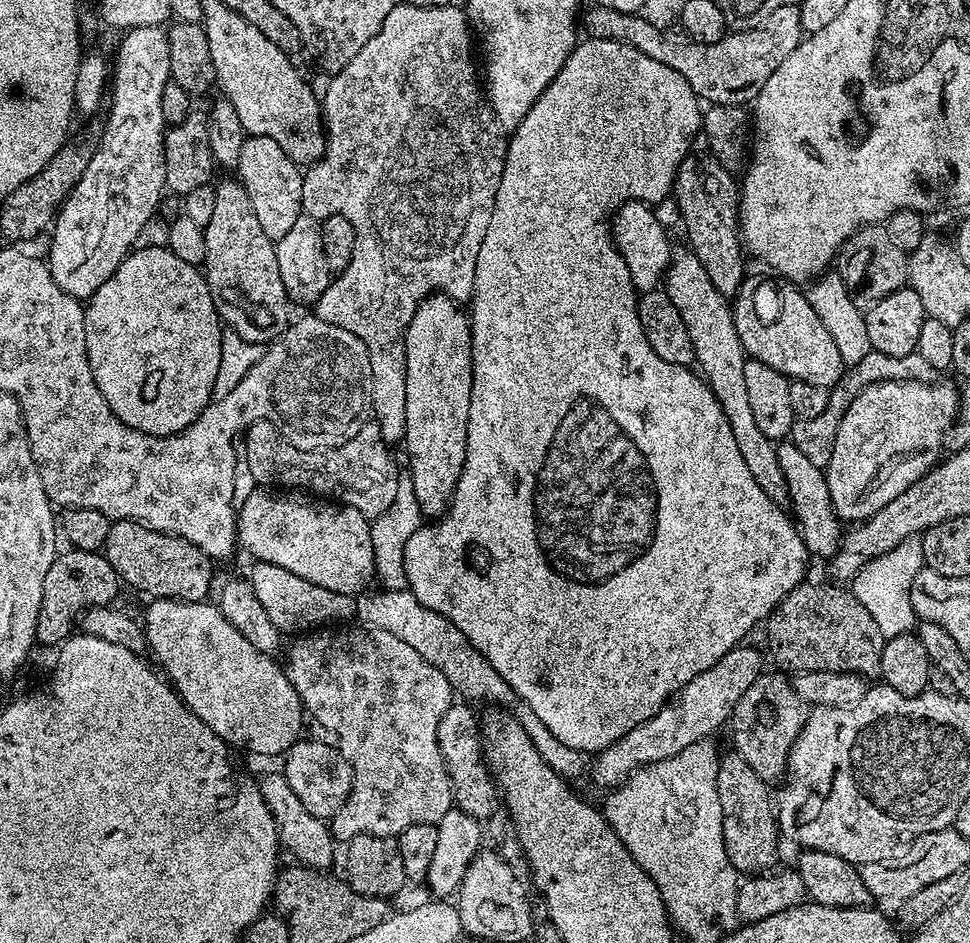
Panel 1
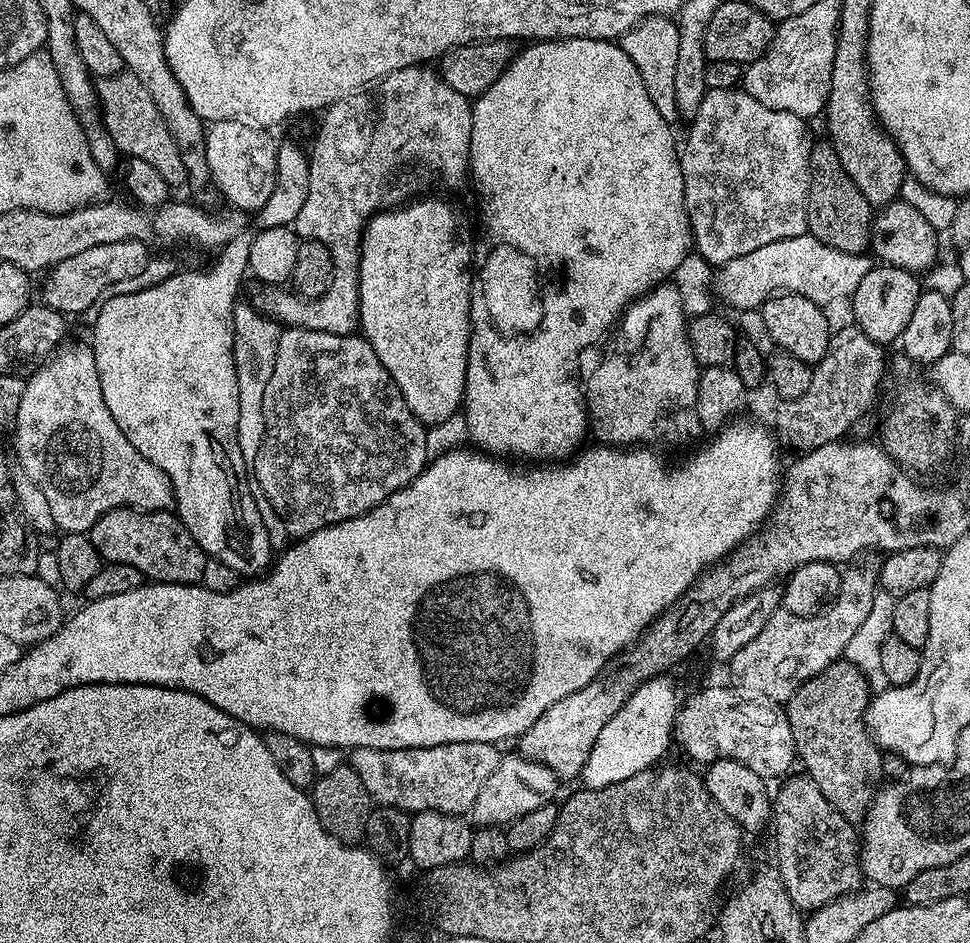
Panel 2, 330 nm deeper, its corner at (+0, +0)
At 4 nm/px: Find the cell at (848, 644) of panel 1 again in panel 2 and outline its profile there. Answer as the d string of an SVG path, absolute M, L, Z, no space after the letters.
M841 658L806 681L786 701L790 730L794 734L799 763L801 765L804 763L803 771L811 776L812 781L822 790L822 794L826 794L826 802L837 808L853 826L859 825L868 814L868 807L878 791L877 785L881 783L880 767L884 764L883 758L885 759L876 741L873 740L868 725L864 722L869 699L867 678L849 660Z

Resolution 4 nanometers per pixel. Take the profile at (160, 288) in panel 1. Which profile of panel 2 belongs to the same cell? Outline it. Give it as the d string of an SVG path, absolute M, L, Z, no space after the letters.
M240 236L236 244L228 244L225 248L219 249L220 261L213 268L206 269L205 272L177 270L172 276L162 280L160 285L150 286L149 289L138 293L122 294L121 296L109 295L99 305L96 319L91 325L93 328L92 340L90 340L94 362L97 364L98 379L101 383L102 398L105 399L106 407L114 416L115 422L126 434L126 438L130 440L135 450L138 450L138 454L142 454L148 463L158 466L158 469L166 474L172 483L175 496L174 511L186 526L186 530L190 530L190 534L196 539L200 549L211 559L230 567L240 578L259 577L268 571L274 560L272 540L268 537L267 526L264 525L263 515L265 513L256 504L254 488L250 483L250 468L242 458L242 450L238 450L238 374L234 366L234 310L238 303L236 291L239 290L240 283L243 282L248 272L250 246L248 240Z

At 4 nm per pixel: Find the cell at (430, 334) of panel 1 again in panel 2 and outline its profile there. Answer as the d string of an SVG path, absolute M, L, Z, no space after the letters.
M416 198L411 202L405 202L397 207L389 208L382 212L377 212L367 224L364 225L364 234L360 238L360 326L359 331L365 340L370 342L370 346L374 350L374 354L378 354L378 362L382 362L382 366L386 366L386 370L394 378L394 382L402 390L402 398L406 398L406 406L410 406L410 410L422 423L426 426L437 424L438 422L446 422L446 418L457 415L461 411L464 402L464 387L466 386L466 366L468 365L468 334L472 331L472 319L470 318L470 302L472 301L472 278L474 275L474 236L472 240L472 232L464 225L464 220L447 204L444 200L424 200L428 198Z

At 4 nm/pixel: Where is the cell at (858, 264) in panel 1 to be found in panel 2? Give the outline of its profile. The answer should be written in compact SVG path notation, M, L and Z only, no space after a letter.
M817 143L810 154L810 190L808 191L808 232L834 250L849 252L853 258L859 252L867 253L872 243L874 209L870 202L854 186L854 178L842 170L838 154L831 143Z

